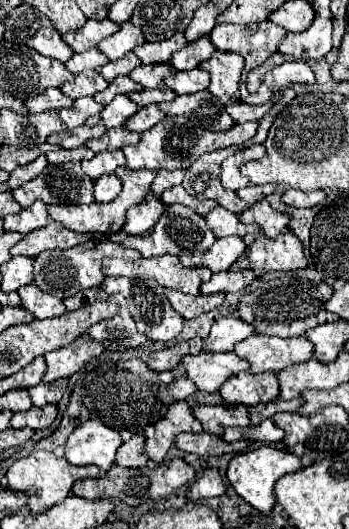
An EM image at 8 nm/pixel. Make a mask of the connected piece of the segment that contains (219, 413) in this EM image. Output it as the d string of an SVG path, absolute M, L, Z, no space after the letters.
M199 406L193 410L193 416L201 422L203 430L215 436L221 436L227 426L249 426L249 410L239 406Z

